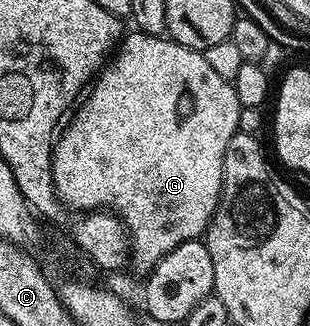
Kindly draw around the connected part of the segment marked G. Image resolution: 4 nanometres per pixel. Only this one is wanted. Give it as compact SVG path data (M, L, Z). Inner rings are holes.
M131 31L119 42L113 56L96 76L89 92L82 98L82 101L78 108L70 114L70 117L72 116L71 122L69 122L69 117L66 124L62 126L51 151L51 170L53 171L56 198L62 201L64 206L71 211L79 209L75 211L114 213L127 228L130 268L140 269L140 274L146 275L162 257L167 255L169 251L173 251L173 247L179 247L181 243L186 241L200 240L207 232L209 223L215 214L215 208L219 206L225 147L229 147L229 139L233 139L233 135L239 132L238 115L241 106L237 99L237 91L232 82L221 79L221 75L217 75L217 71L213 71L213 67L209 67L209 63L205 63L200 50L185 47L181 43L172 41L166 35L154 37L148 33Z

